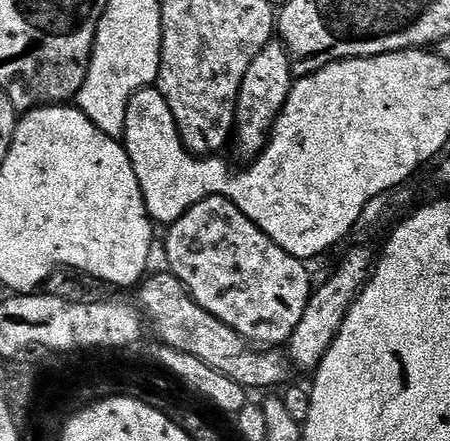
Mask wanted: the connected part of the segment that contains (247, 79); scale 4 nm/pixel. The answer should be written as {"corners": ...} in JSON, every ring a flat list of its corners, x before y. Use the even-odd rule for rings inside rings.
{"corners":[[280,40,268,42,263,52,259,52,259,56,251,60,251,68,247,68,247,76,243,76,243,84,237,97,237,117,231,139,231,146,237,149,239,157,252,160,265,149,273,125,285,109,285,102,289,99,294,81,293,67,289,65,289,53,284,42]]}

